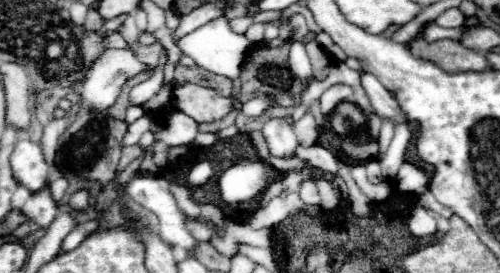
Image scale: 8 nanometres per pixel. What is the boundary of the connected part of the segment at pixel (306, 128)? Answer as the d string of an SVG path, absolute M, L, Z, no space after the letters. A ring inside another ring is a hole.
M308 113L308 115L304 115L300 121L294 123L294 133L296 133L300 145L312 147L312 145L316 145L316 139L318 139L318 135L320 135L320 125L316 123L314 115Z

